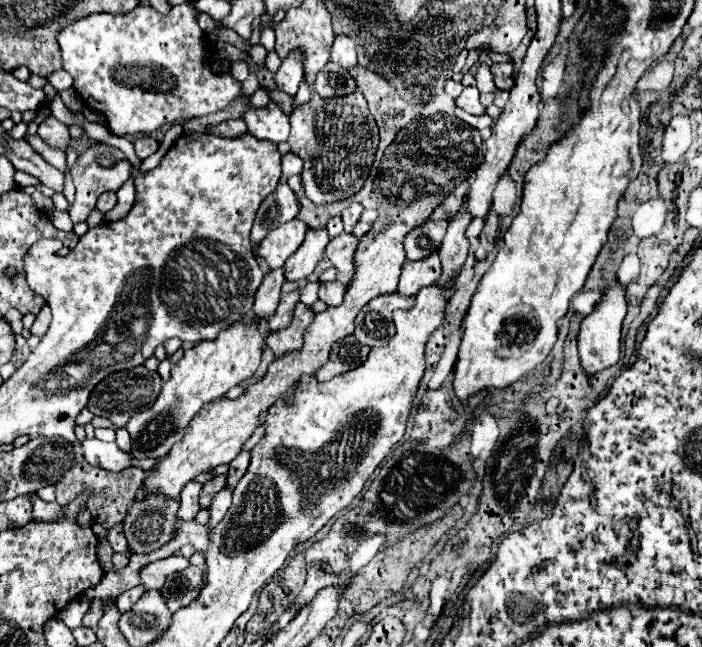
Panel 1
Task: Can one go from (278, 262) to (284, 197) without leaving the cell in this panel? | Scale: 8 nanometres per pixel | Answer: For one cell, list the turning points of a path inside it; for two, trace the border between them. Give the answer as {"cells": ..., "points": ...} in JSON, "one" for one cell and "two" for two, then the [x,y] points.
{"cells":"two","points":[[256,254],[262,240],[269,236],[272,230],[297,217]]}

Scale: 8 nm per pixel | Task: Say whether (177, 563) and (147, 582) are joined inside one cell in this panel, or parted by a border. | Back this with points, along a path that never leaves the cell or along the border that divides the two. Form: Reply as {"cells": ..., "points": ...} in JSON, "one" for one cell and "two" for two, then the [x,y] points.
{"cells":"one","points":[[158,575]]}

